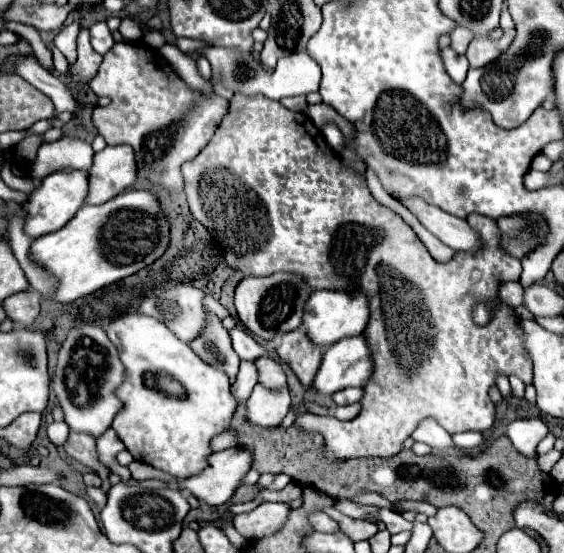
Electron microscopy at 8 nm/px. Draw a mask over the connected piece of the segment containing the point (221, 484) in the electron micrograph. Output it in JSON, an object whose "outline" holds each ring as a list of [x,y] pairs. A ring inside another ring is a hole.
{"outline":[[[236,447],[224,449],[212,453],[204,471],[192,475],[190,479],[182,479],[178,487],[184,495],[194,495],[206,505],[222,505],[232,497],[234,489],[240,485],[248,469],[250,451]]]}

